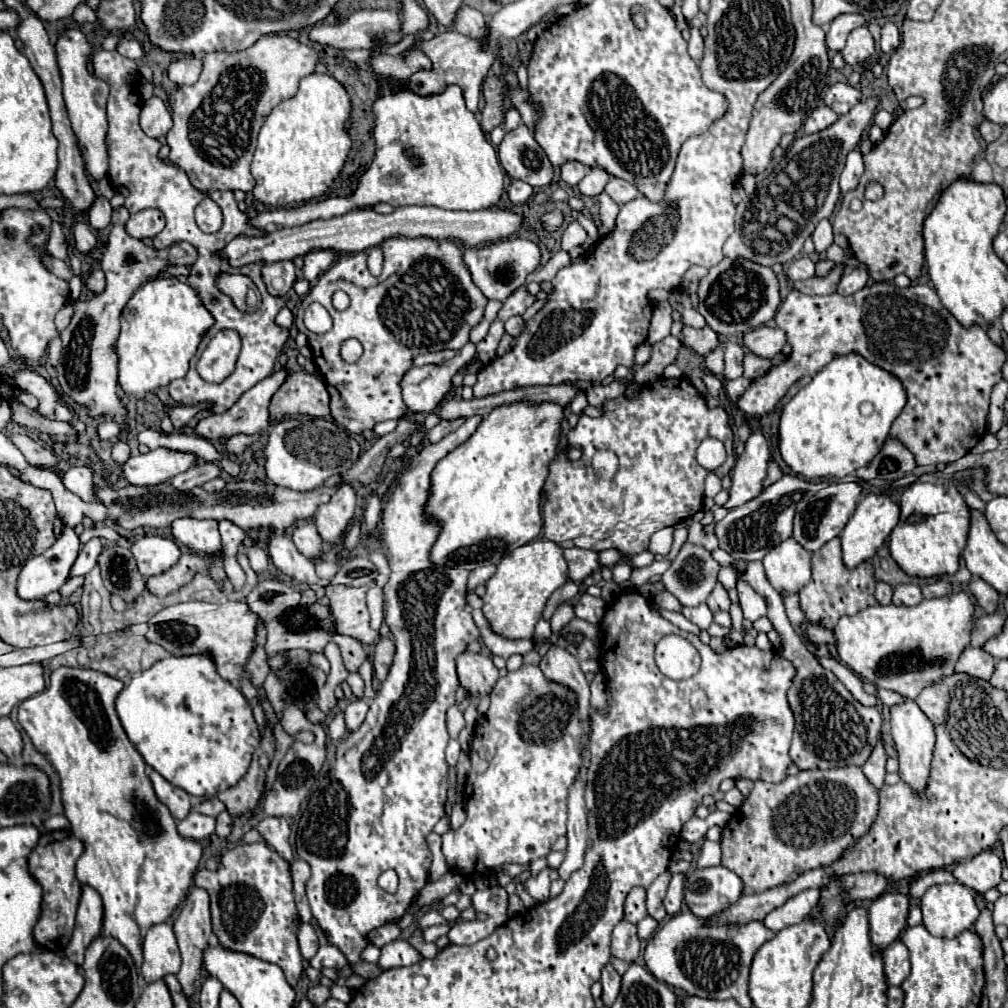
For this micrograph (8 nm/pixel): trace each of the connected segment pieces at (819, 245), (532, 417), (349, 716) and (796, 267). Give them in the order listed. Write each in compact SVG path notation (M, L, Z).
M820 220L816 230L812 232L812 240L814 240L816 252L824 252L832 244L832 222L830 220Z
M506 404L482 418L476 432L444 456L432 472L430 500L426 512L442 524L442 532L430 552L434 564L474 570L484 564L498 564L514 548L528 544L542 532L542 484L550 472L550 460L558 454L564 408L560 404Z
M352 700L346 706L344 714L346 714L346 726L348 726L348 730L358 730L360 724L364 722L366 714L368 714L368 702L366 700Z
M802 257L794 260L788 268L788 278L790 280L806 280L815 275L815 263L809 257Z

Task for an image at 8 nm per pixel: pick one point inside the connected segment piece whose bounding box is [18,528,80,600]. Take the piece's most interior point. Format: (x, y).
(43, 574)

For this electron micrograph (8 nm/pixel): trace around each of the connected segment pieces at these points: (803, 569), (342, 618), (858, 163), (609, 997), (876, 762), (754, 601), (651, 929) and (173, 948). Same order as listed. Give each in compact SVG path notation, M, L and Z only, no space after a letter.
M788 538L764 556L764 568L774 590L782 596L798 594L810 582L810 552L806 552L794 538Z
M326 586L336 632L352 636L362 644L372 644L378 638L378 632L370 628L370 612L366 606L368 588L370 586Z
M854 150L848 154L846 158L846 166L842 170L842 176L840 176L840 190L842 194L854 190L858 186L858 180L864 172L864 162L862 162L862 152L860 150Z
M606 964L606 968L602 970L602 1002L614 1004L614 1000L618 998L618 988L622 986L622 976L612 968L612 964Z
M878 744L872 750L872 756L868 758L868 762L862 766L864 776L870 780L872 786L876 786L878 790L884 786L884 776L886 776L886 752L882 748L882 744Z
M738 580L736 584L738 588L738 598L740 598L740 606L744 610L744 618L748 618L750 622L758 620L760 616L766 616L766 600L762 600L762 596L758 596L746 582Z
M642 920L640 924L638 924L638 938L640 940L648 940L654 932L656 932L656 928L658 928L658 924L654 922L654 920L650 920L648 924L646 924L648 920Z
M156 924L148 930L144 944L144 964L140 974L146 982L160 980L166 974L176 974L180 970L180 952L172 924Z

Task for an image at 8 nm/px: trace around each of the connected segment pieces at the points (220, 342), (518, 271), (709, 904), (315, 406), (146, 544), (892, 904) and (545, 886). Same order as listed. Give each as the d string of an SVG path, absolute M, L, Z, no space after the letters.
M234 330L218 332L198 360L198 374L206 382L222 382L234 370L240 352L240 336Z
M508 238L494 242L486 248L468 248L464 250L464 264L468 266L474 284L484 292L490 300L504 302L516 288L520 288L530 272L536 270L540 262L540 250L534 242L524 238Z
M696 868L686 876L684 884L684 902L694 916L706 918L718 910L724 910L728 904L740 898L742 882L740 878L722 868Z
M306 370L292 372L270 400L270 420L274 422L298 414L324 418L330 414L328 402L330 396L320 376Z
M144 536L132 544L132 554L144 578L170 570L182 556L174 540L164 536Z
M892 892L872 900L868 910L872 948L876 952L886 950L907 927L907 918L908 898L904 894Z
M544 868L538 876L526 880L526 890L536 902L546 902L550 898L550 872L551 868Z

